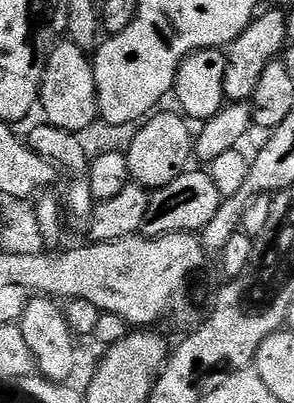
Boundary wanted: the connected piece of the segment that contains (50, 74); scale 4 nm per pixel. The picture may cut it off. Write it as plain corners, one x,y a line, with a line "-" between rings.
59,41
55,43
46,59
46,68
42,78
40,111
43,111
45,122
56,129
83,133
93,125
98,114
98,90
96,73
91,56
82,51
75,43

